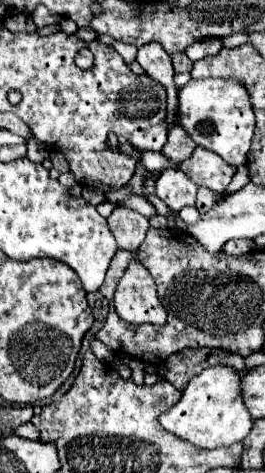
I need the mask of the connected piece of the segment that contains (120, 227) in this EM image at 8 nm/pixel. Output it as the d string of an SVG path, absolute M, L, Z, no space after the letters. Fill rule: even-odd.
M116 205L112 215L108 217L108 227L110 227L120 249L130 251L130 253L138 253L150 223L138 211L132 211L124 205Z

